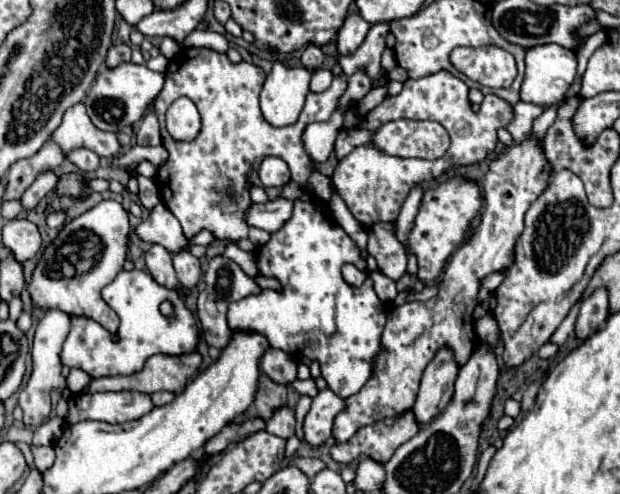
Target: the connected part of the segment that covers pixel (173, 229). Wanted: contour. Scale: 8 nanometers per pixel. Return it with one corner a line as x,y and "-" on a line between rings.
157,204
151,214
137,226
137,236
151,244
161,244
171,254
187,250
189,238
181,232
179,220
165,208
165,204

